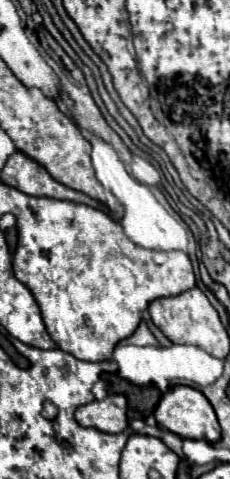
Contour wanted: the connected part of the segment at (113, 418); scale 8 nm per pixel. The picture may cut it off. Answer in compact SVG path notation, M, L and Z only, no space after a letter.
M122 394L106 396L102 402L94 400L76 410L76 420L80 426L96 428L106 434L118 434L128 428L126 418L126 398Z

